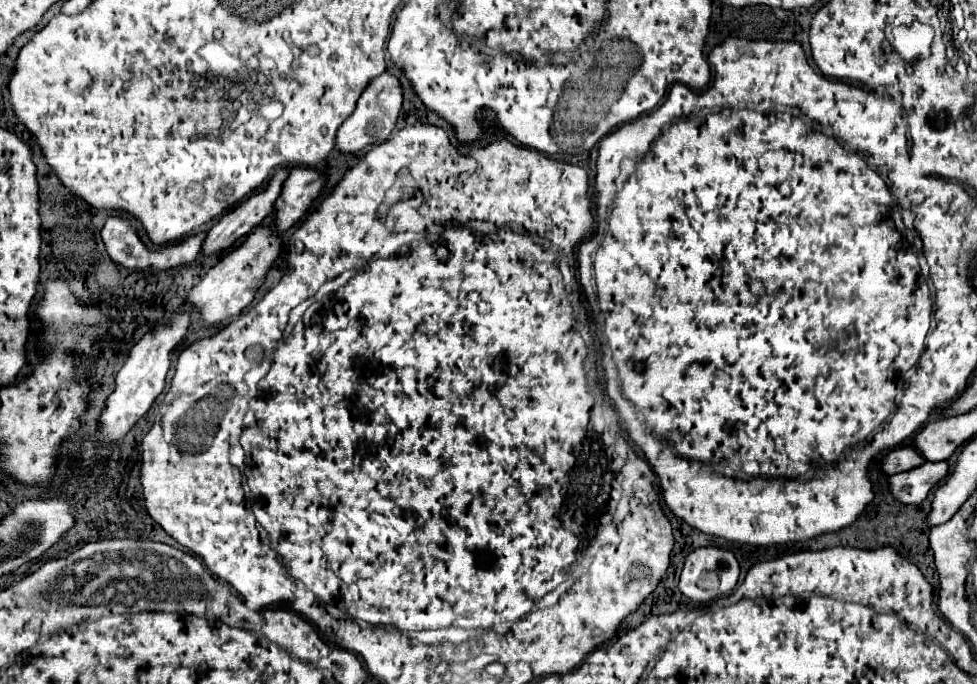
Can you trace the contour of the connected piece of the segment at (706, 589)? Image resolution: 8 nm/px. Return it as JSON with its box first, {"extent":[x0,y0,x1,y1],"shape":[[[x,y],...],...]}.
{"extent":[679,546,739,602],"shape":[[[705,546],[693,550],[685,558],[679,588],[687,598],[695,602],[707,602],[729,594],[737,580],[739,562],[733,552],[717,546]]]}

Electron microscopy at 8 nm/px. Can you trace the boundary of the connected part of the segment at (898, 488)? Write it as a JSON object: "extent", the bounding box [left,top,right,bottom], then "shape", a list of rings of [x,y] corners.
{"extent":[889,462,949,504],"shape":[[[947,462],[921,464],[909,472],[901,472],[889,478],[891,494],[903,504],[921,504],[929,490],[935,488],[949,474]]]}

